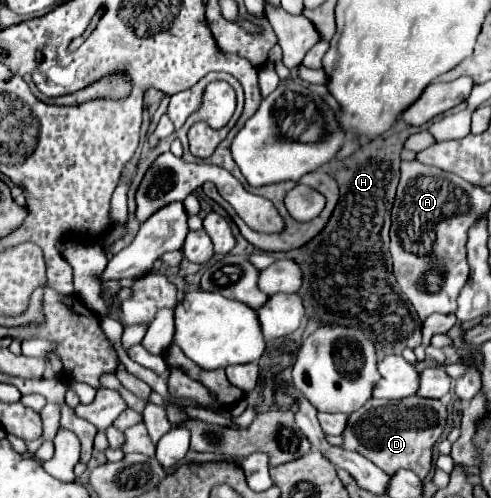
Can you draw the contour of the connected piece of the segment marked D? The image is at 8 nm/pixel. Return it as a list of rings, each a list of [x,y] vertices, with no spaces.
[[[408,396],[406,400],[368,400],[360,410],[350,414],[348,426],[344,430],[344,448],[360,452],[368,460],[372,460],[378,468],[382,468],[386,474],[394,474],[400,468],[412,470],[420,480],[426,478],[430,464],[432,464],[432,448],[440,440],[444,428],[448,422],[448,410],[440,400],[420,398],[420,396]]]

